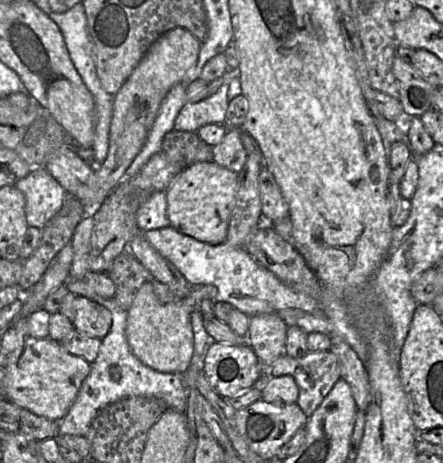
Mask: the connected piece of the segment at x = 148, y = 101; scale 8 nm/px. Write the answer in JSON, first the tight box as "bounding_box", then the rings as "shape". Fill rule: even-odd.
{"bounding_box":[95,27,201,196],"shape":[[[176,27],[161,35],[149,48],[128,80],[114,95],[109,150],[105,162],[95,169],[99,187],[108,196],[125,178],[125,172],[141,151],[170,89],[196,64],[201,42],[188,30]]]}

